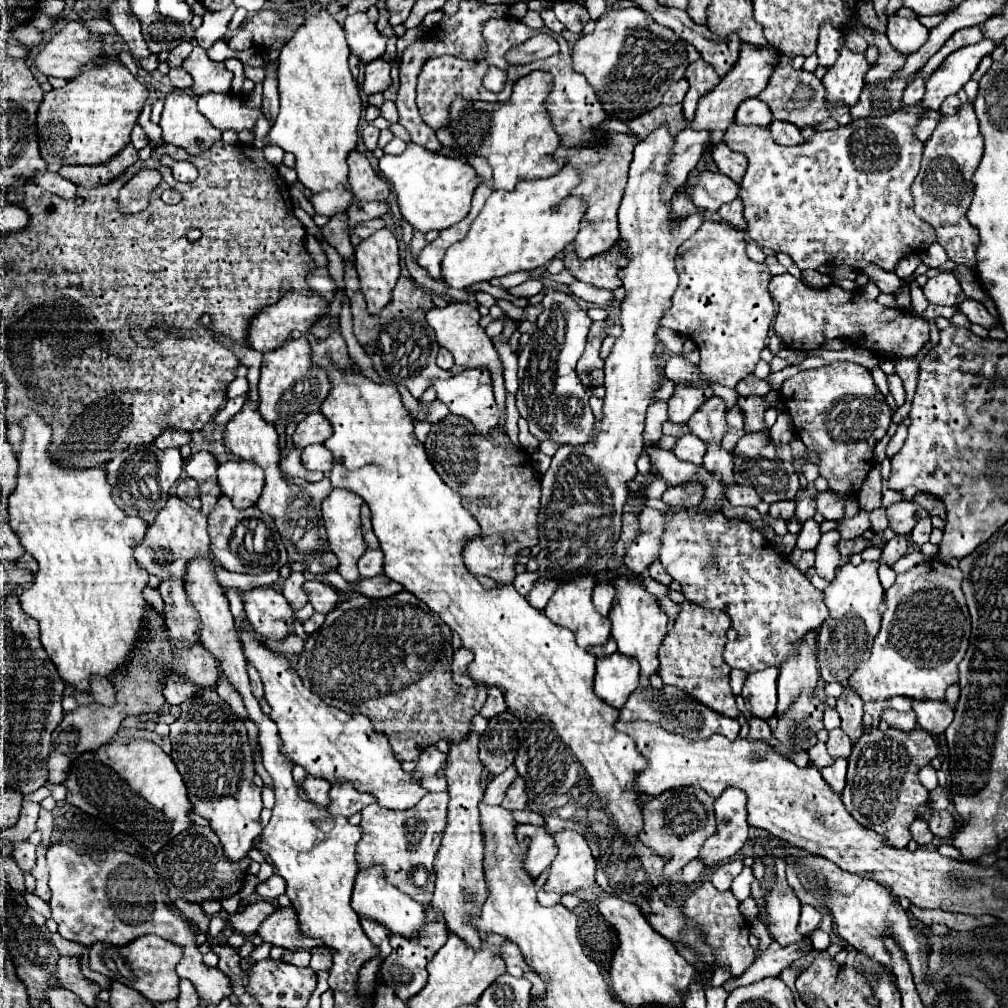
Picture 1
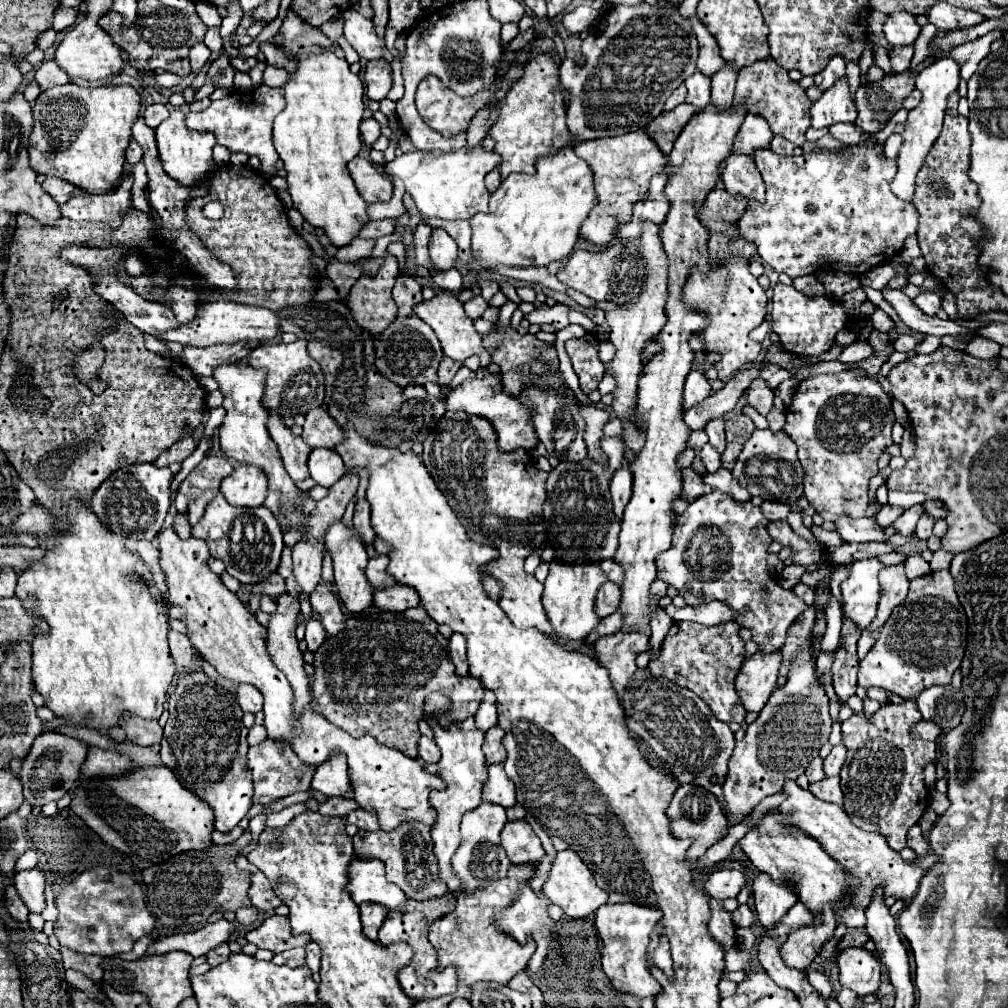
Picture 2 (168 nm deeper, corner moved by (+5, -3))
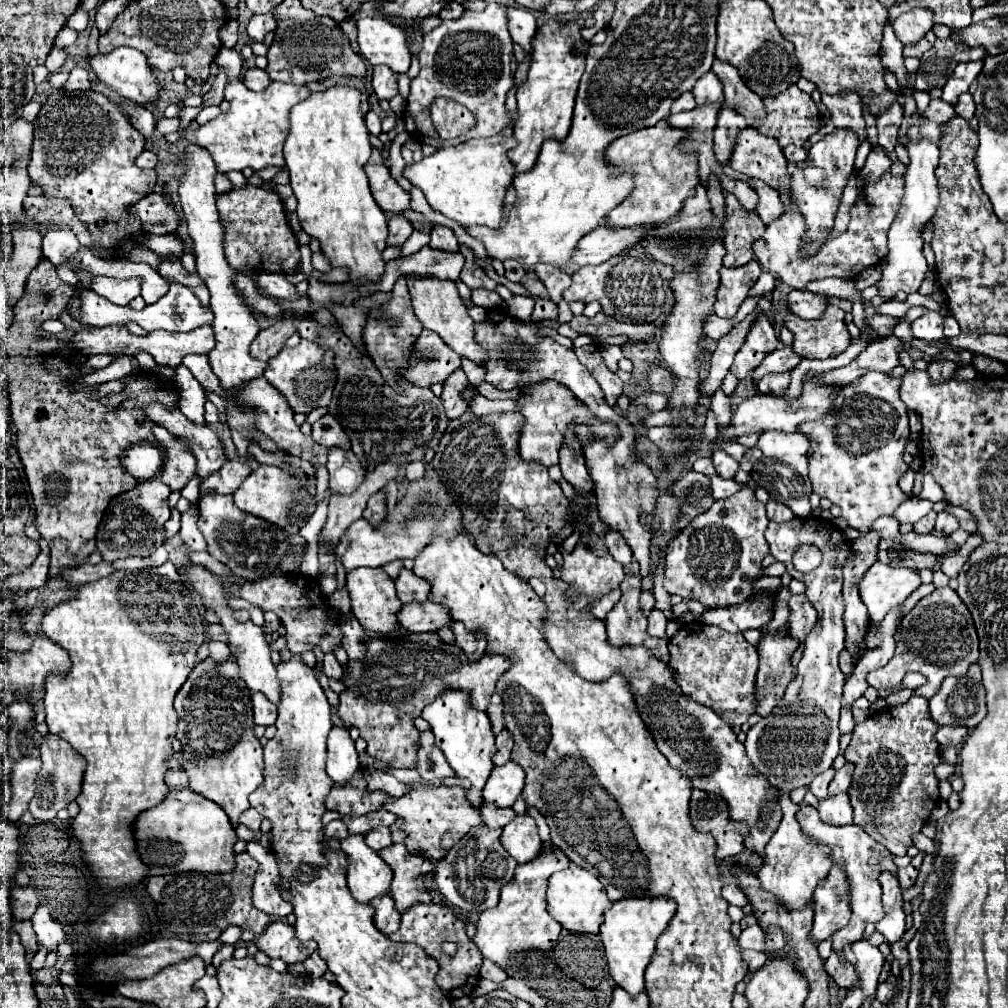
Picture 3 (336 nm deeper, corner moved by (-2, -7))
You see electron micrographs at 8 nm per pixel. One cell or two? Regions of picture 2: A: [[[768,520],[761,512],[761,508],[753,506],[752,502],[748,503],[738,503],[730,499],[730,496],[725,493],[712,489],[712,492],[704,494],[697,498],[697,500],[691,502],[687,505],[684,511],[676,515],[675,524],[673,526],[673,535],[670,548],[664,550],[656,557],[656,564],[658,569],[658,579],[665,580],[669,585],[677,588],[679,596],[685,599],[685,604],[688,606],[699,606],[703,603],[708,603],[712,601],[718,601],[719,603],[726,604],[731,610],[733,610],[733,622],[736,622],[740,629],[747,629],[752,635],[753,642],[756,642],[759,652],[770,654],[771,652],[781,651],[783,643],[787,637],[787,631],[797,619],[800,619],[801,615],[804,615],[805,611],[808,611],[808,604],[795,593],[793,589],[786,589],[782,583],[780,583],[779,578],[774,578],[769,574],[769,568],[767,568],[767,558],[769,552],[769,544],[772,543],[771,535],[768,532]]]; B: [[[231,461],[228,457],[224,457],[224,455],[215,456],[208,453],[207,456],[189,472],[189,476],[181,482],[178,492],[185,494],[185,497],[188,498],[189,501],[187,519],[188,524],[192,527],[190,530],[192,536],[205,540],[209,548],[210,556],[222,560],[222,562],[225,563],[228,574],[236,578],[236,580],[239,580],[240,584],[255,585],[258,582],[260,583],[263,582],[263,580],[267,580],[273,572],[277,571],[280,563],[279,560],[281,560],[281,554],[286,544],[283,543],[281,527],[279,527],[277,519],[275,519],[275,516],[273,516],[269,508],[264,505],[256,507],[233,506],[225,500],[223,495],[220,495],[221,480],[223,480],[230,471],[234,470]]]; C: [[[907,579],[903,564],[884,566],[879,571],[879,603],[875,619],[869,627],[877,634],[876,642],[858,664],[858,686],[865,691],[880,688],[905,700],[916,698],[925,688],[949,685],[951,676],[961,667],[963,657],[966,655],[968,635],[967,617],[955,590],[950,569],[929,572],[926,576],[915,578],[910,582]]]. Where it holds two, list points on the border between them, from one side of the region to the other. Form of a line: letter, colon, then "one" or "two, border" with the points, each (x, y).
A: one
B: two, border (219, 495), (204, 508), (196, 524), (192, 527)
C: two, border (910, 582), (904, 599), (889, 613), (877, 634)

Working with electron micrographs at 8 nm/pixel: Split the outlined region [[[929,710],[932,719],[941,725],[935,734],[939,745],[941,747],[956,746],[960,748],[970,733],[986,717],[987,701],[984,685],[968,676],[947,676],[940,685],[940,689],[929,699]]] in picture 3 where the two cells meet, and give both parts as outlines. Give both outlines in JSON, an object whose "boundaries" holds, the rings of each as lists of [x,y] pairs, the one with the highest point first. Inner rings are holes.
{"boundaries":[[[[947,676],[929,699],[929,710],[939,725],[966,726],[973,732],[987,713],[984,685],[968,676]]],[[[944,725],[938,729],[937,733],[935,734],[935,738],[941,747],[956,746],[957,748],[960,748],[960,745],[966,741],[970,733],[972,733],[971,730],[966,728],[966,726]]]]}

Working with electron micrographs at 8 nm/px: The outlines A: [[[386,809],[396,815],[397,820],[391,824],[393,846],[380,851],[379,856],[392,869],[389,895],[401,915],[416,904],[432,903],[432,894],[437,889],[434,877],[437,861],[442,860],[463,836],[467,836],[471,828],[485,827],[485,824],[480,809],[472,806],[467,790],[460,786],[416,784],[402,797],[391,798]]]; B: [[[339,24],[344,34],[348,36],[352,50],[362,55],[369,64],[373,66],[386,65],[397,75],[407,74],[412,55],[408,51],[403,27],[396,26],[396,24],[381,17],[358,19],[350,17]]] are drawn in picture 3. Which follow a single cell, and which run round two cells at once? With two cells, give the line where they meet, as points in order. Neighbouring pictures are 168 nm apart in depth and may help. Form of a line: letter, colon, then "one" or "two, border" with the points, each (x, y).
A: two, border (393, 843), (399, 842), (408, 850), (416, 854), (426, 855), (436, 861)
B: two, border (355, 19), (354, 22), (357, 27), (356, 40), (359, 52)

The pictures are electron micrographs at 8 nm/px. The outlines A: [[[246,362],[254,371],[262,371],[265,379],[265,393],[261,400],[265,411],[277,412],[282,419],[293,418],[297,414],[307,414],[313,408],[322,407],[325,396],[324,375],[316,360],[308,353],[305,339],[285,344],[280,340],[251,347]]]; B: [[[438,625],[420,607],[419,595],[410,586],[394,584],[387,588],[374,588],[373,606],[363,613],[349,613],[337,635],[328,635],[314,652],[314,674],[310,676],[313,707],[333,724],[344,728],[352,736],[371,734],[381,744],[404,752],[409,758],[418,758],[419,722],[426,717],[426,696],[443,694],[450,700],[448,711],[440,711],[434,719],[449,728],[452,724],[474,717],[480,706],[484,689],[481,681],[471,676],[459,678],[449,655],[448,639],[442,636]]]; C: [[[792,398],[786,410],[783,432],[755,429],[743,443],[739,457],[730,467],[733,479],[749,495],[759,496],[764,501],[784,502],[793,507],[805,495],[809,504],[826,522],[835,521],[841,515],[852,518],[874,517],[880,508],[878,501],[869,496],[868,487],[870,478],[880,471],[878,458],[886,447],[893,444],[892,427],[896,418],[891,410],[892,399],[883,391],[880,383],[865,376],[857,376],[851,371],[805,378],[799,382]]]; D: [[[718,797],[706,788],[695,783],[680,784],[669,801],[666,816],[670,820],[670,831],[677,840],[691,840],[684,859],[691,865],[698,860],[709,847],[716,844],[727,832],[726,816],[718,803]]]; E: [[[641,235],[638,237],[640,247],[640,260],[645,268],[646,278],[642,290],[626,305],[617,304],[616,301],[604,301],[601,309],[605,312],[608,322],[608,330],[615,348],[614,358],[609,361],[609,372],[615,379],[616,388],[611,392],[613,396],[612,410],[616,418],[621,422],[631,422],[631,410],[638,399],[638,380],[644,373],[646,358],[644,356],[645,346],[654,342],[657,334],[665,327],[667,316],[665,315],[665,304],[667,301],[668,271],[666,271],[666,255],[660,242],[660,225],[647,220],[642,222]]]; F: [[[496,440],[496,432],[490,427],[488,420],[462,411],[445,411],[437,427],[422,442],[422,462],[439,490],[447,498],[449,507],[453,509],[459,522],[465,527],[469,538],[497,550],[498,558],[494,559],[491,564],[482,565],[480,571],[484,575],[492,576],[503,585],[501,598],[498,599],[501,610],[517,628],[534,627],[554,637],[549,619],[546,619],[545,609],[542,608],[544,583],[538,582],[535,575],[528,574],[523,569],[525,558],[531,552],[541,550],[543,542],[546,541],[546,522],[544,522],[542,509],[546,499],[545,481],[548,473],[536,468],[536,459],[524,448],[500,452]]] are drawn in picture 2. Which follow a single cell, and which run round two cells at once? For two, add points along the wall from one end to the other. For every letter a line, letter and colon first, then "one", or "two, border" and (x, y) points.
A: one
B: two, border (373, 606), (391, 611), (404, 610), (407, 607), (413, 606), (419, 607)
C: two, border (783, 432), (796, 445), (796, 455), (803, 471), (802, 483), (804, 494)
D: one
E: one
F: one

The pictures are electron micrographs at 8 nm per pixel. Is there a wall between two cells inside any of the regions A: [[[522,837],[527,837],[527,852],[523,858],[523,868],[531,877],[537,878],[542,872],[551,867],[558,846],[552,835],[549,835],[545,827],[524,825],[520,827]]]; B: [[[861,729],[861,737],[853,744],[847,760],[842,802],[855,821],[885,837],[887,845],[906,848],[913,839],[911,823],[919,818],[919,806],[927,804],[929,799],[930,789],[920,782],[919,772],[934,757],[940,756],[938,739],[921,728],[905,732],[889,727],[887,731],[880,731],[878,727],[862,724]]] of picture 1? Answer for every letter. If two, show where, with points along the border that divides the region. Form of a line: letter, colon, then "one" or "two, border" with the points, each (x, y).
A: one
B: one

